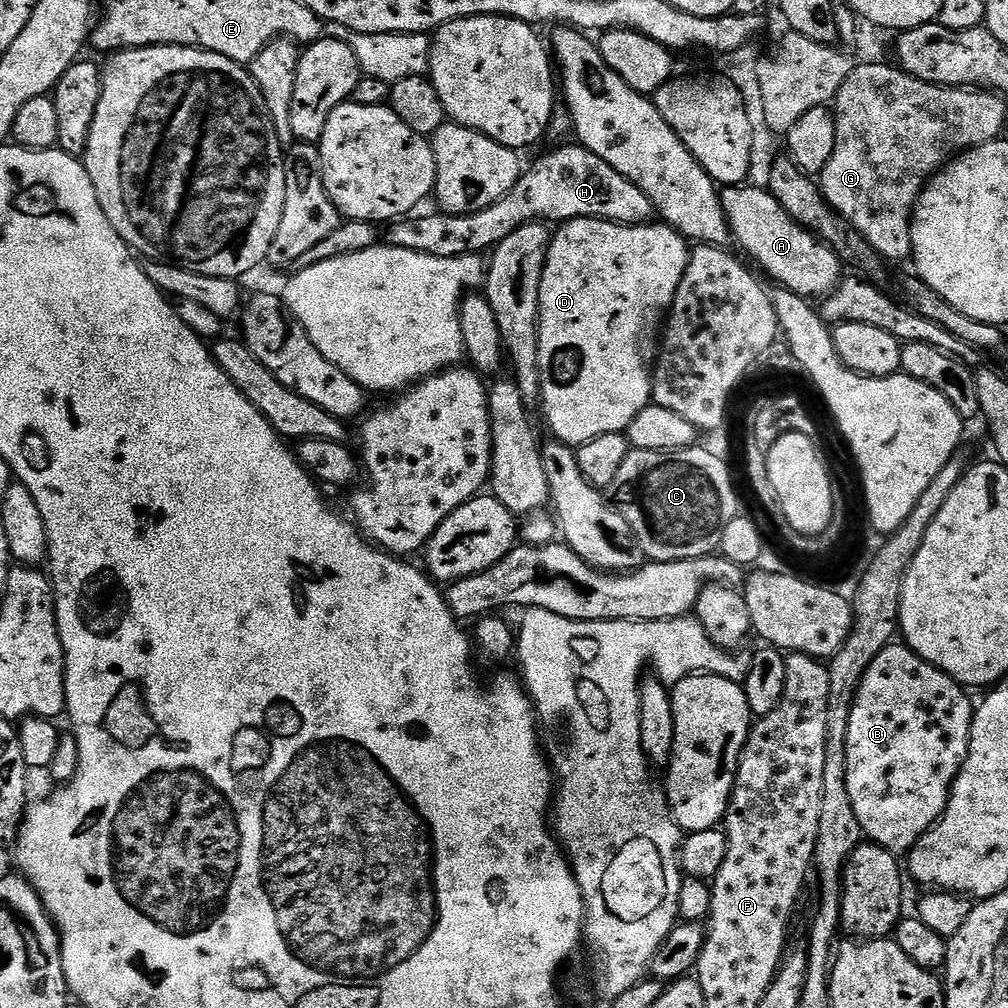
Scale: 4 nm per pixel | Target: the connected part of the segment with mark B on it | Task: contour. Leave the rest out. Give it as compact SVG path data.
M903 642L889 644L882 650L882 654L878 654L878 658L874 658L874 662L870 662L852 703L850 730L846 730L846 790L850 790L850 802L854 805L854 814L858 814L858 822L862 826L865 837L871 843L882 846L887 852L907 854L940 821L940 815L944 813L948 805L948 795L952 792L952 783L964 765L964 759L970 746L974 700L971 700L967 694L969 695L958 681L950 678L932 664L927 664L918 653L913 652Z

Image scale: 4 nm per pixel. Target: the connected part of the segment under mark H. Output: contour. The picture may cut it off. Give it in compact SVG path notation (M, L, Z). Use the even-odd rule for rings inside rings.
M571 143L538 157L529 168L527 165L512 189L498 198L498 202L486 206L486 210L461 216L433 210L429 216L416 214L411 218L401 218L387 225L387 243L393 248L414 250L434 258L458 258L487 253L500 244L502 238L510 238L518 226L526 224L590 218L626 225L646 224L653 219L650 198L646 198L630 178L622 178L610 162L602 162L602 158L590 149Z

